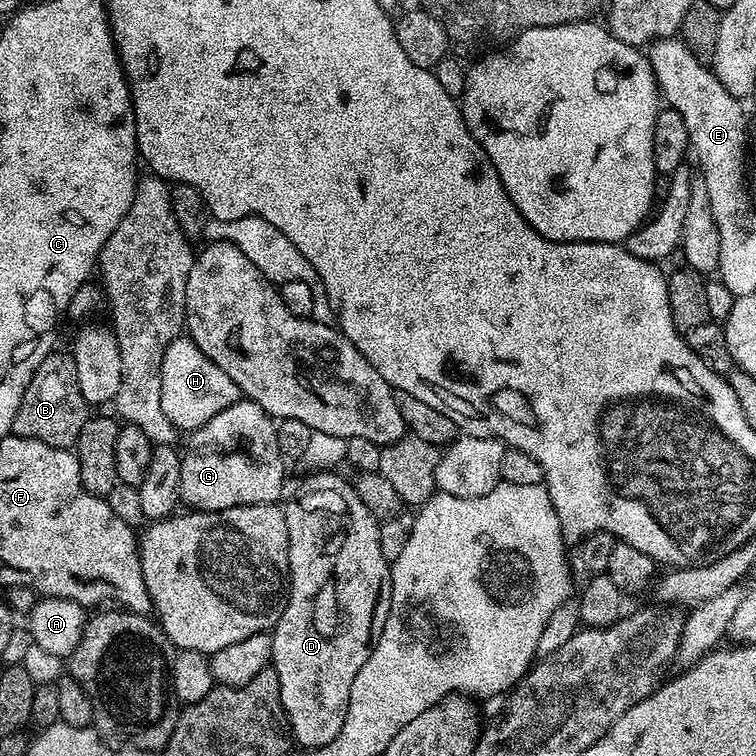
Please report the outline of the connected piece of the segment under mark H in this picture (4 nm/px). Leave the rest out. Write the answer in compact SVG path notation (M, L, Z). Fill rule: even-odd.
M187 335L177 336L174 342L170 342L170 346L166 346L162 360L162 410L166 410L166 418L170 418L177 430L201 428L206 422L210 422L210 418L228 412L231 404L240 399L238 386L234 386L234 382L222 370L218 370L218 366L214 366L214 362L210 362L210 358L206 358L206 354L202 354L202 350Z

